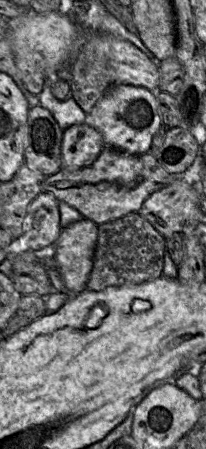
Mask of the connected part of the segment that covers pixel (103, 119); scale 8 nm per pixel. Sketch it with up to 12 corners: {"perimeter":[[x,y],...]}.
{"perimeter":[[113,84],[86,115],[106,146],[151,151],[155,92]]}

